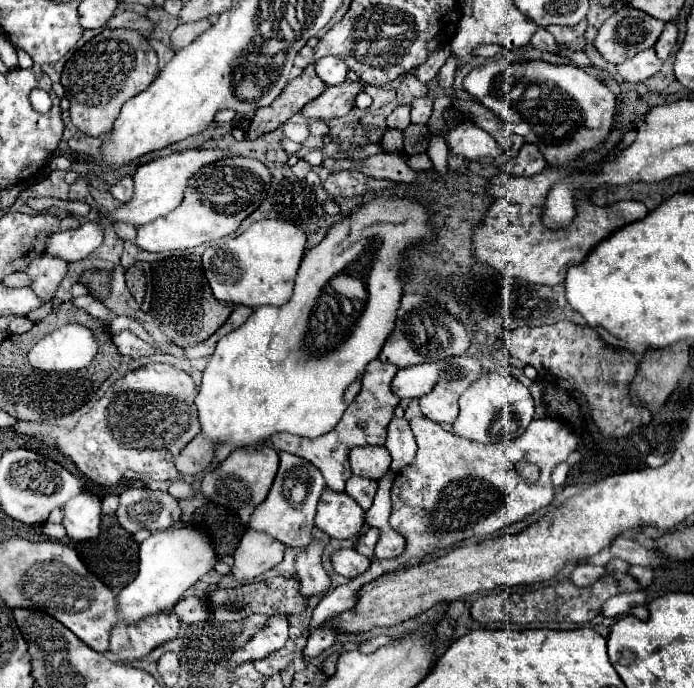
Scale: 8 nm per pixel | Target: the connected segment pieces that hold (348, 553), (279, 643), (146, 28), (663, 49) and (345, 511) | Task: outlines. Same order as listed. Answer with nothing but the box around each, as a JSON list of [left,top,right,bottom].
[[332,549,370,579],[228,615,288,669],[106,11,152,37],[654,23,678,61],[316,489,364,539]]

